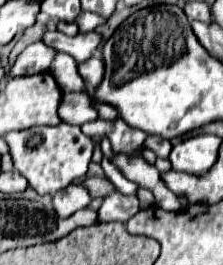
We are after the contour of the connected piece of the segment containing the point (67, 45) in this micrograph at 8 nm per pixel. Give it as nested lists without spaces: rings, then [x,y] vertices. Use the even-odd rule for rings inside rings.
[[[55,31],[55,33],[45,33],[43,39],[47,41],[47,45],[55,45],[55,49],[59,49],[61,53],[67,53],[67,55],[75,57],[79,63],[83,63],[99,47],[101,33],[89,31],[89,33],[79,33],[75,37],[67,37],[67,35]]]

